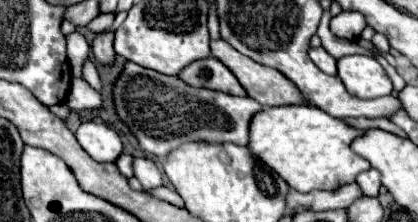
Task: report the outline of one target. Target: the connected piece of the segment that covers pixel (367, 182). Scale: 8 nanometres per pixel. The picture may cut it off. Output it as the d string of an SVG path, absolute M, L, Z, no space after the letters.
M369 168L367 172L361 172L357 176L357 184L361 186L365 196L377 196L379 188L381 188L381 176L375 168Z

